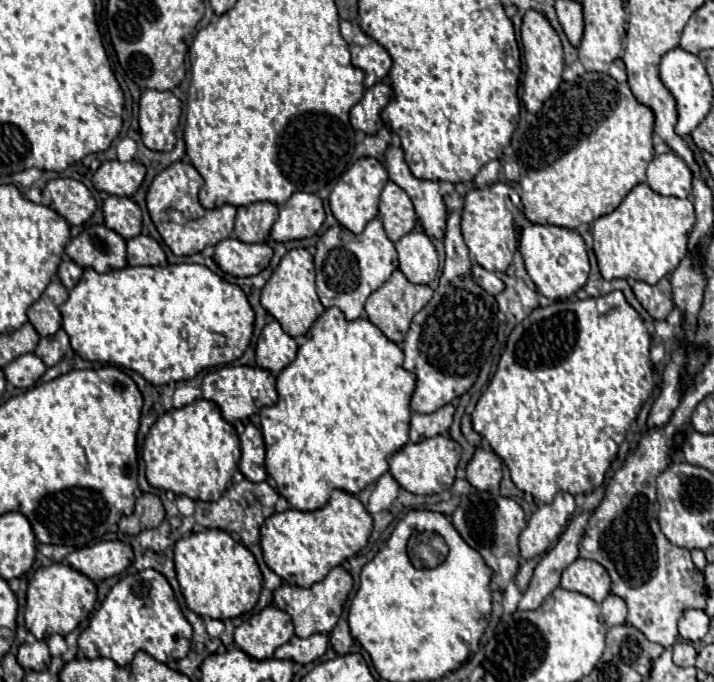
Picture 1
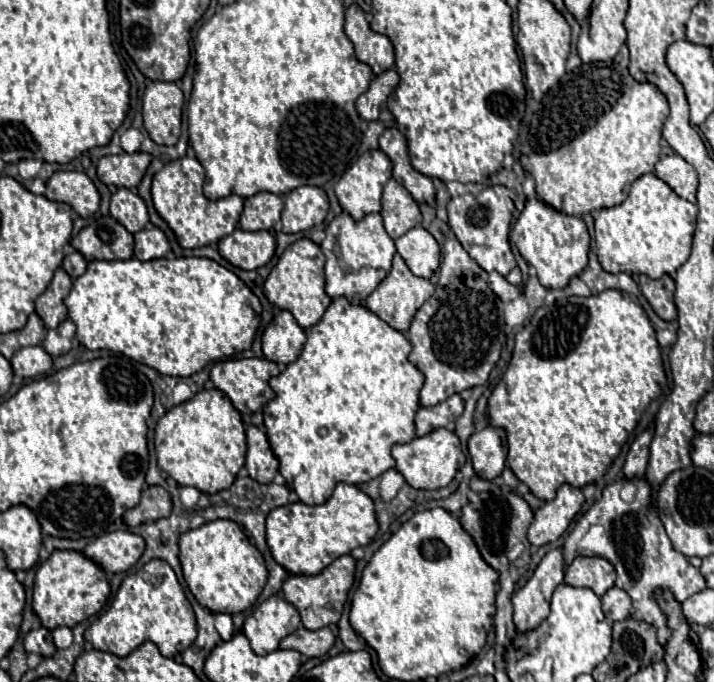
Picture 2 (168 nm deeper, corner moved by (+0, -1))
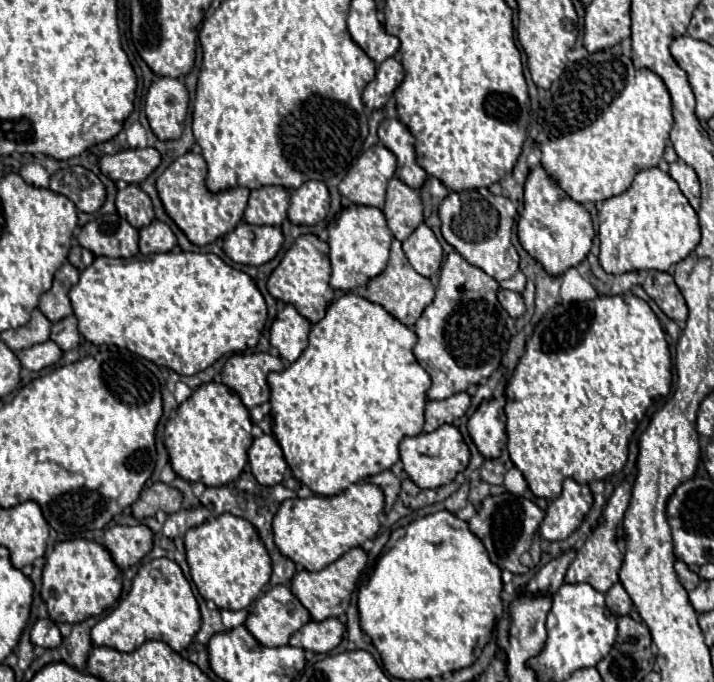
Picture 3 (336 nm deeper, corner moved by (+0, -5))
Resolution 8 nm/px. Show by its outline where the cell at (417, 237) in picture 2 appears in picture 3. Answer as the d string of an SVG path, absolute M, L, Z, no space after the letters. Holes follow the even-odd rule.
M422 223L402 243L402 249L404 249L410 265L414 267L414 271L424 277L434 275L442 265L442 247L426 223Z

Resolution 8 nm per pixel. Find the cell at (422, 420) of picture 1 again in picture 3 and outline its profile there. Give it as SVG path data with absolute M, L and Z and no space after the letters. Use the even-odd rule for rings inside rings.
M456 393L448 399L442 399L442 401L428 401L426 403L426 413L424 413L426 415L424 431L430 433L430 431L438 429L440 425L458 421L466 413L468 407L470 407L468 393Z

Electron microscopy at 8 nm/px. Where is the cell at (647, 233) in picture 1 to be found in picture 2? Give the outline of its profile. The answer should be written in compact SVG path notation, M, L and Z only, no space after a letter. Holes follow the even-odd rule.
M654 173L642 175L632 183L626 201L598 211L594 239L602 269L608 273L644 273L652 279L674 275L676 269L690 257L696 215L698 207L678 197L660 177Z

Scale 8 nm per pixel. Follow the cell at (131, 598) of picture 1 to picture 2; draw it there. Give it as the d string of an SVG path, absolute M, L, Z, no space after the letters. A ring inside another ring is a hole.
M152 559L122 581L110 609L86 629L84 639L94 649L118 657L130 655L144 641L156 643L164 657L176 657L196 639L196 615L172 567L162 559Z

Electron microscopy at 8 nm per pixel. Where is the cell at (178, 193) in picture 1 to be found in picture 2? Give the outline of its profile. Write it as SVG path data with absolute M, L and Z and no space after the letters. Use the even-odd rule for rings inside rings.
M188 155L164 165L164 169L158 171L152 181L154 207L160 213L160 217L172 227L172 231L178 237L178 243L184 249L216 243L218 239L222 239L224 235L236 229L242 213L242 203L244 203L242 197L228 195L216 201L206 199L202 193L202 183L204 183L204 169L196 157Z

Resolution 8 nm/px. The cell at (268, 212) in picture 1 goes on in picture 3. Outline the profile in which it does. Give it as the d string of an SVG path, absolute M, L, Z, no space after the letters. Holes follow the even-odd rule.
M260 187L250 193L244 221L250 225L280 227L286 219L288 193L284 187Z

